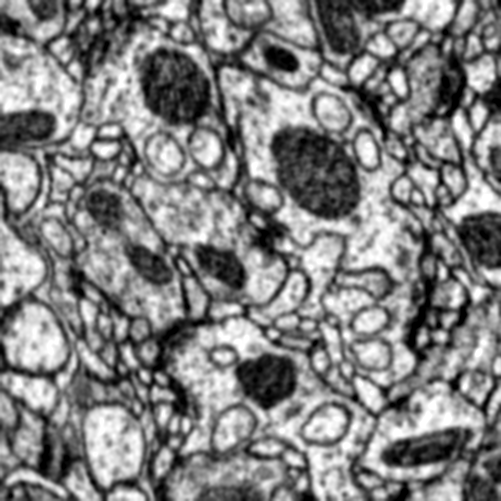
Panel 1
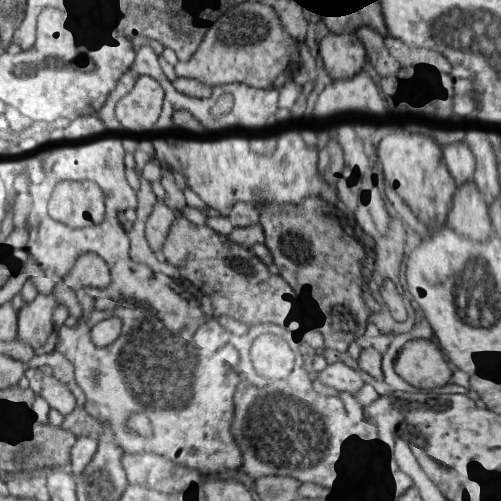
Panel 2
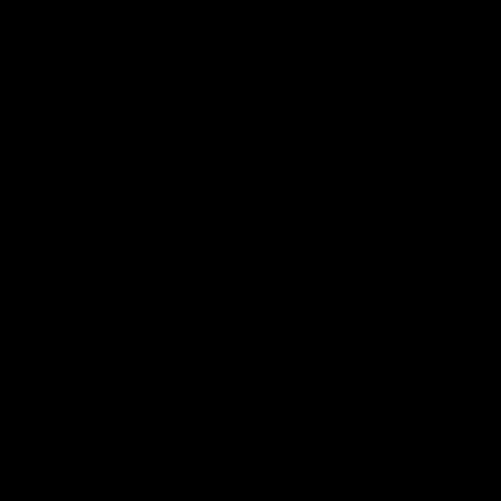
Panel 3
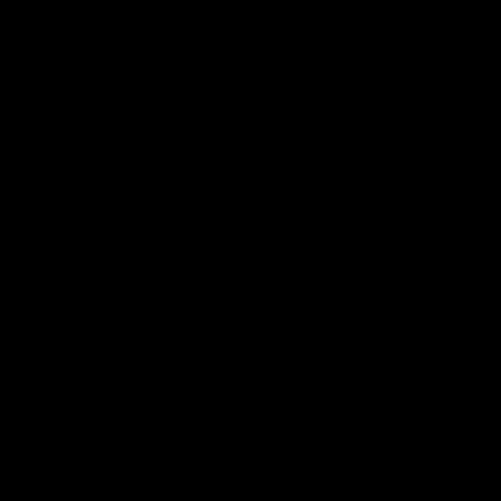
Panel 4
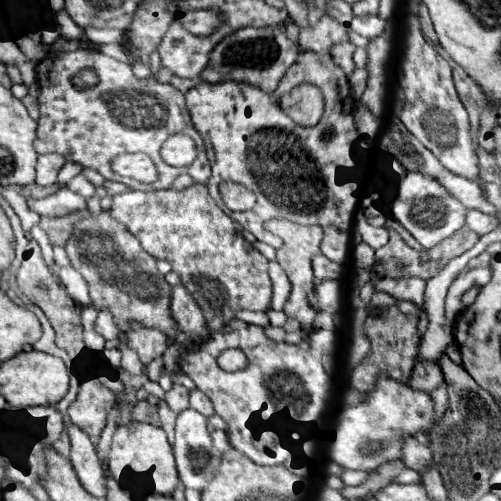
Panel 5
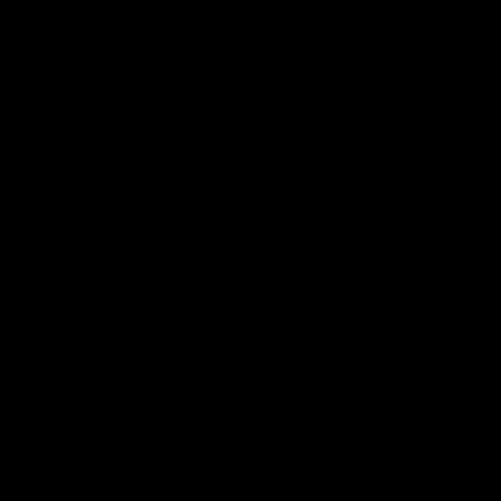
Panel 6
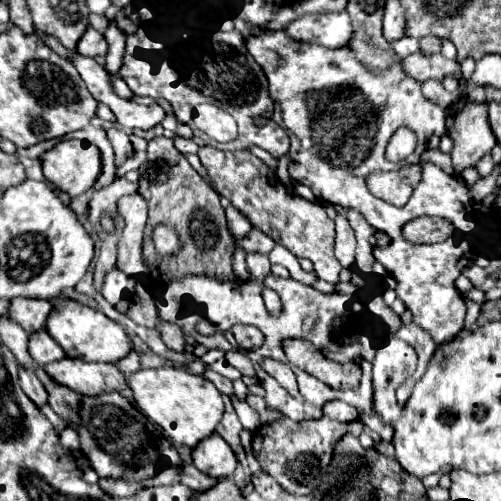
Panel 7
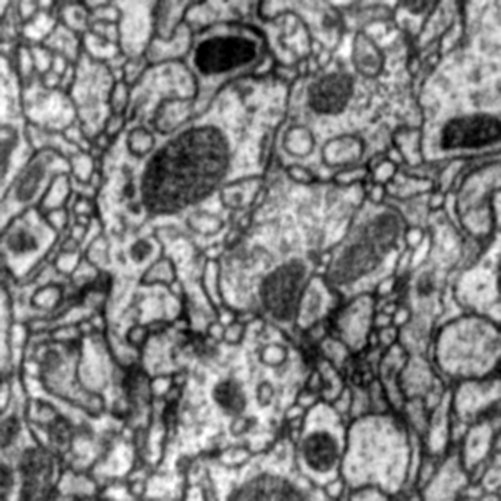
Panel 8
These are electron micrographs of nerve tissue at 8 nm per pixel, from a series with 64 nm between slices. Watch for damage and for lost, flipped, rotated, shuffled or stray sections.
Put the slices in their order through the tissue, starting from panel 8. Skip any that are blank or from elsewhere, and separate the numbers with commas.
8, 5, 1, 2, 7

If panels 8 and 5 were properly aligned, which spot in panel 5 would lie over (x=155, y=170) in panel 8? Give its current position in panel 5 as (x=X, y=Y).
(x=311, y=170)

